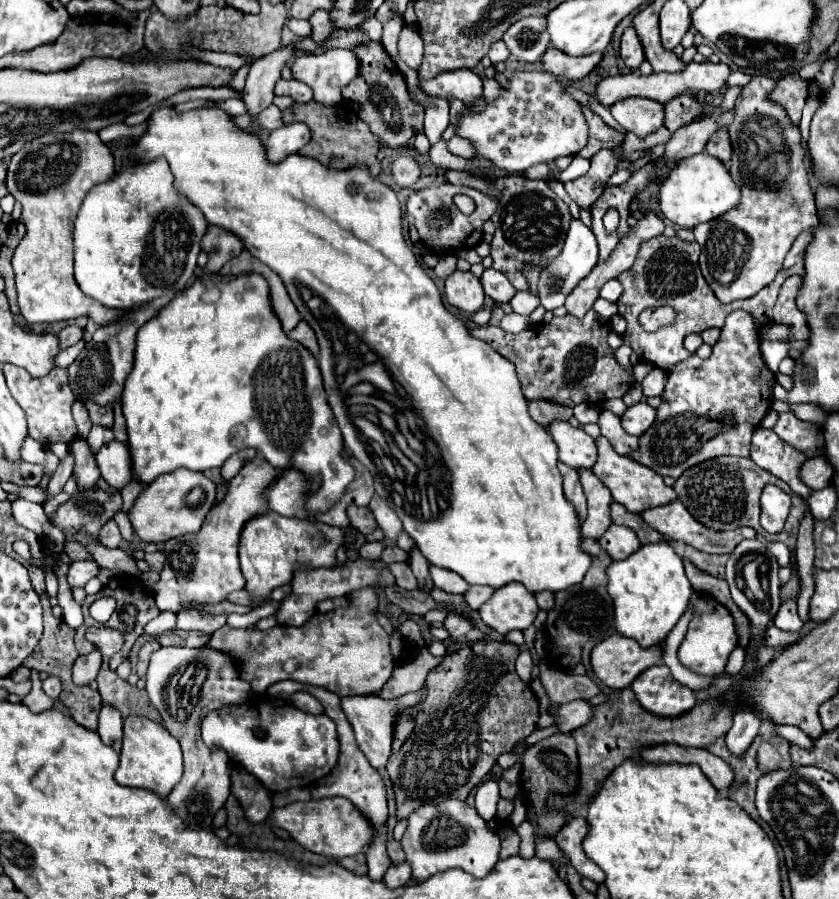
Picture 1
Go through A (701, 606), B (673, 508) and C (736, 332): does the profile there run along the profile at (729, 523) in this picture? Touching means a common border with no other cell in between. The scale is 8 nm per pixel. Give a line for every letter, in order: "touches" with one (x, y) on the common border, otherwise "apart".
A: apart
B: touches (712, 528)
C: touches (711, 459)

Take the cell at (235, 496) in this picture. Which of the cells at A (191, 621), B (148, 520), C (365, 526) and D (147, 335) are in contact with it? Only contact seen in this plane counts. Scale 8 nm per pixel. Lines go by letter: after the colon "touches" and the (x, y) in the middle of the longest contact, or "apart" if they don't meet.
A: touches (189, 608)
B: touches (190, 533)
C: apart
D: touches (268, 462)

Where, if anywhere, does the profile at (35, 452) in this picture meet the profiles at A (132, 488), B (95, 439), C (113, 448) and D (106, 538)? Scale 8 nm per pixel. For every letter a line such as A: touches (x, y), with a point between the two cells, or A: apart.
A: apart
B: apart
C: apart
D: apart

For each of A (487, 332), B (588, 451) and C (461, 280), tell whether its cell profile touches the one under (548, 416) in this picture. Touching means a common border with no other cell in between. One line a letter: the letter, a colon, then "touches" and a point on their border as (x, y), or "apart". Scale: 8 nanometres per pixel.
A: touches (551, 401)
B: touches (557, 418)
C: apart

